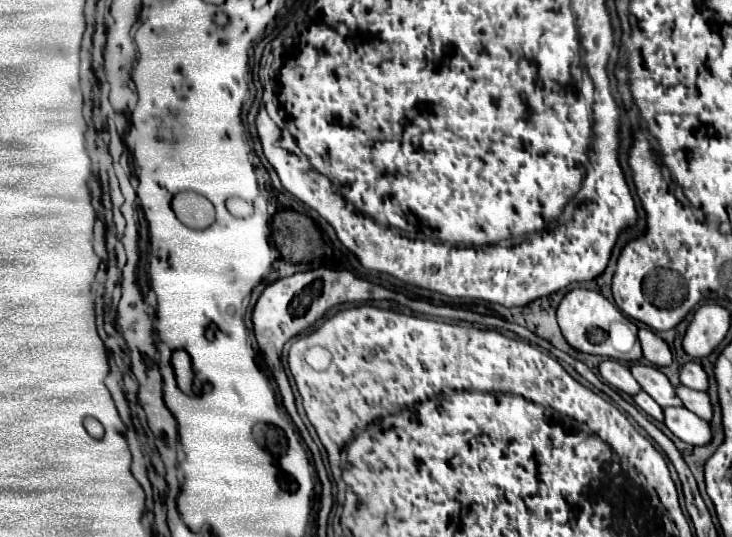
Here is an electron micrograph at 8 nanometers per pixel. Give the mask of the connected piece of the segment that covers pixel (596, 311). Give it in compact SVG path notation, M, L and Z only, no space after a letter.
M589 289L569 291L557 307L557 323L565 339L569 341L569 345L575 347L577 351L601 355L601 357L613 357L617 361L639 361L642 357L637 338L638 327L601 293L595 293Z

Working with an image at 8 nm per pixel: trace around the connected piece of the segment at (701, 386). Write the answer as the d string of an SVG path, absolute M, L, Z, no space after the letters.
M695 361L685 363L681 367L681 383L685 387L691 387L691 389L697 389L697 391L707 391L707 387L709 387L709 381L707 381L703 367Z

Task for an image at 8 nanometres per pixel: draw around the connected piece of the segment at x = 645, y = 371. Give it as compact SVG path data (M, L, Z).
M633 363L629 367L637 383L645 393L649 393L661 407L681 407L681 399L675 395L675 387L669 383L669 379L655 369L653 365L643 365L643 363Z

